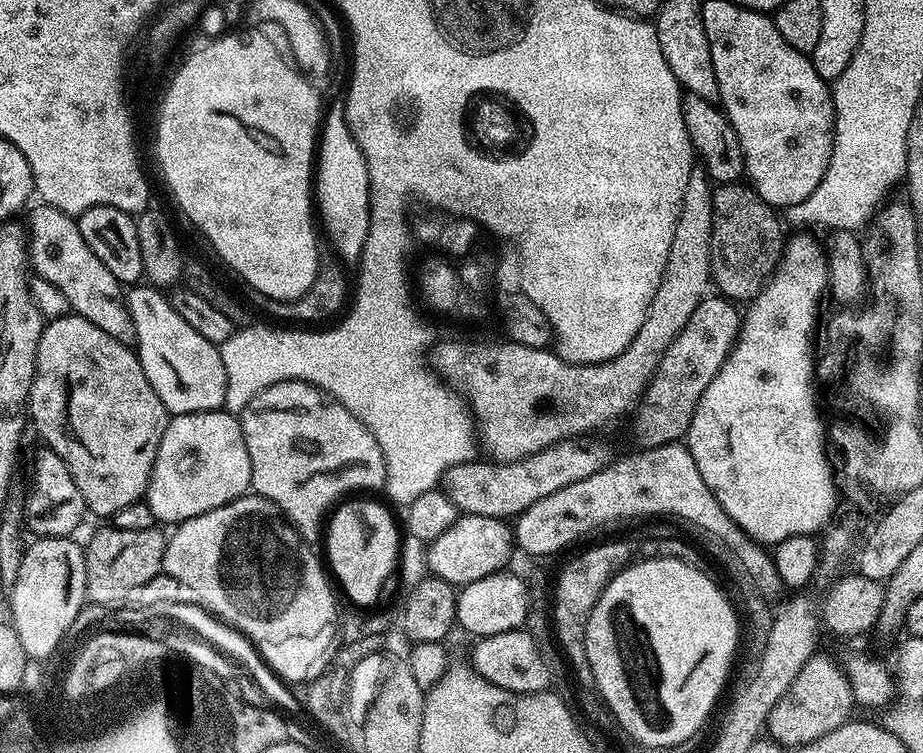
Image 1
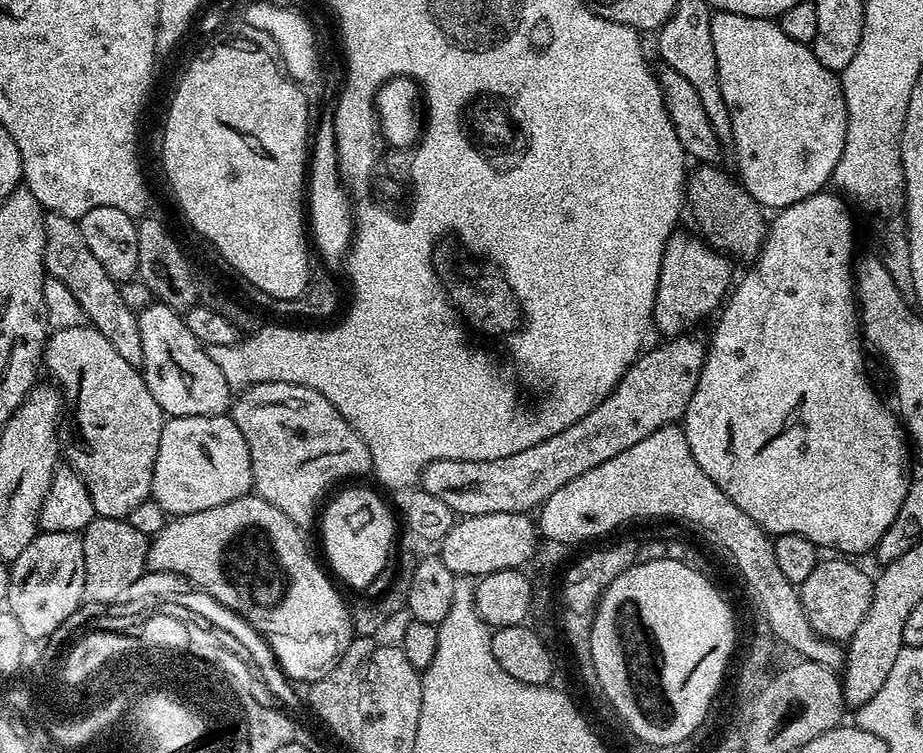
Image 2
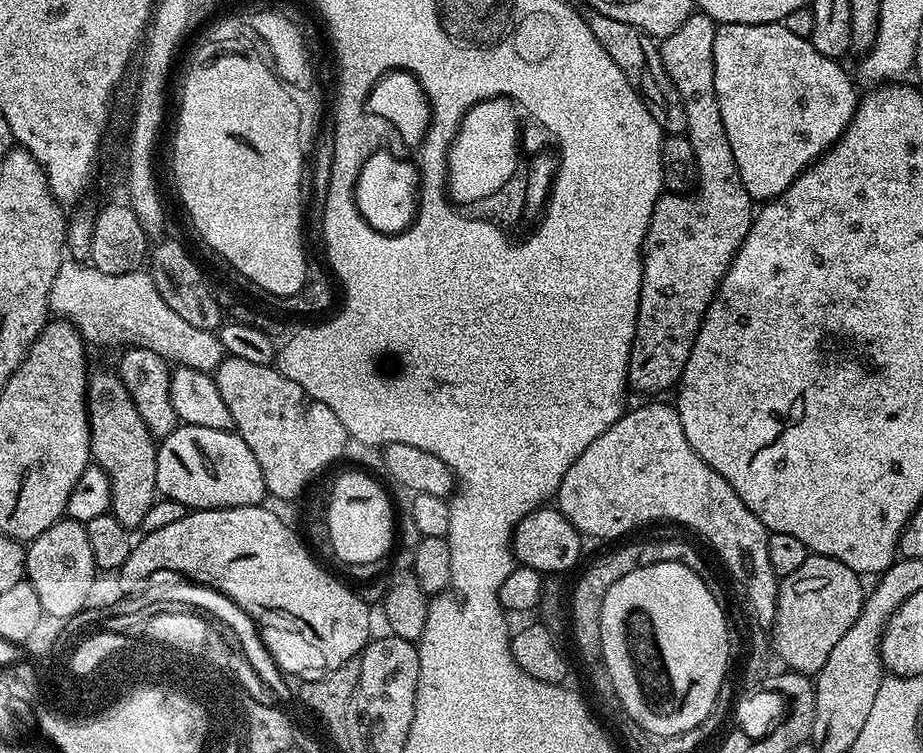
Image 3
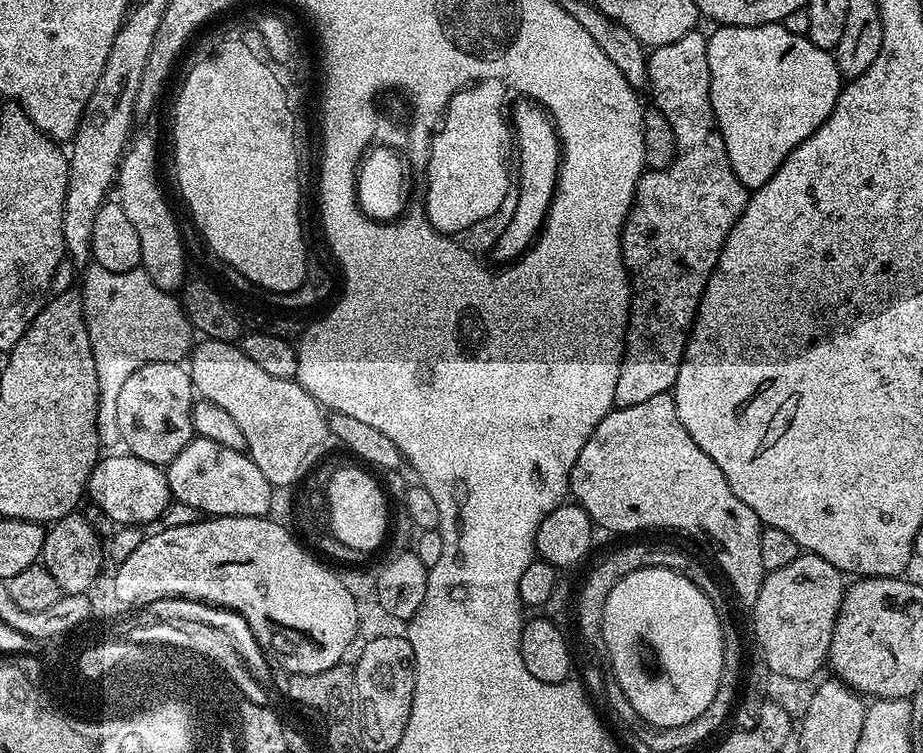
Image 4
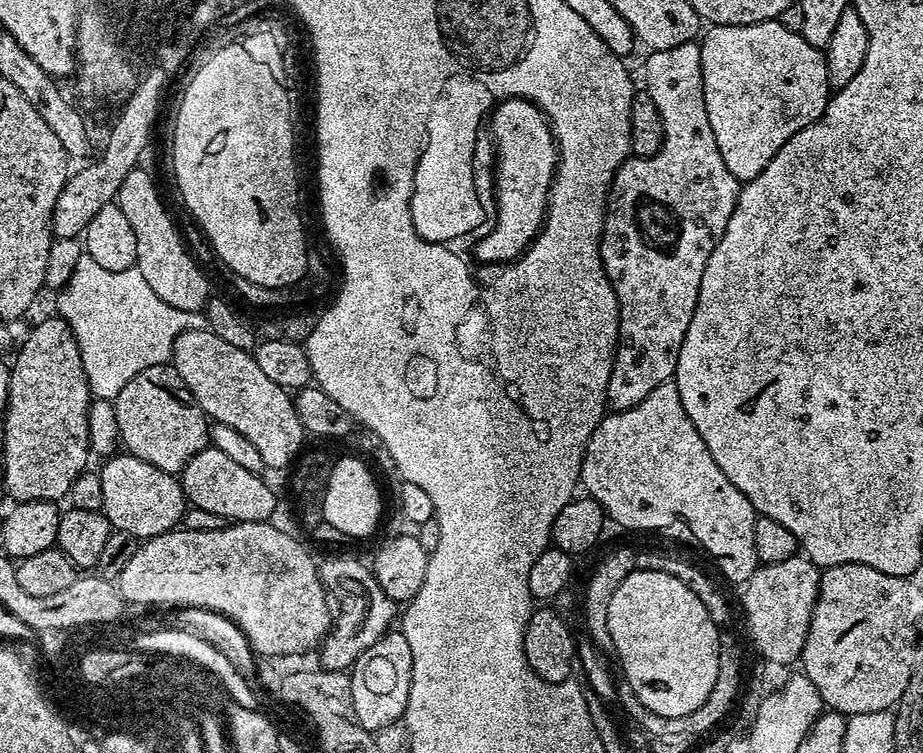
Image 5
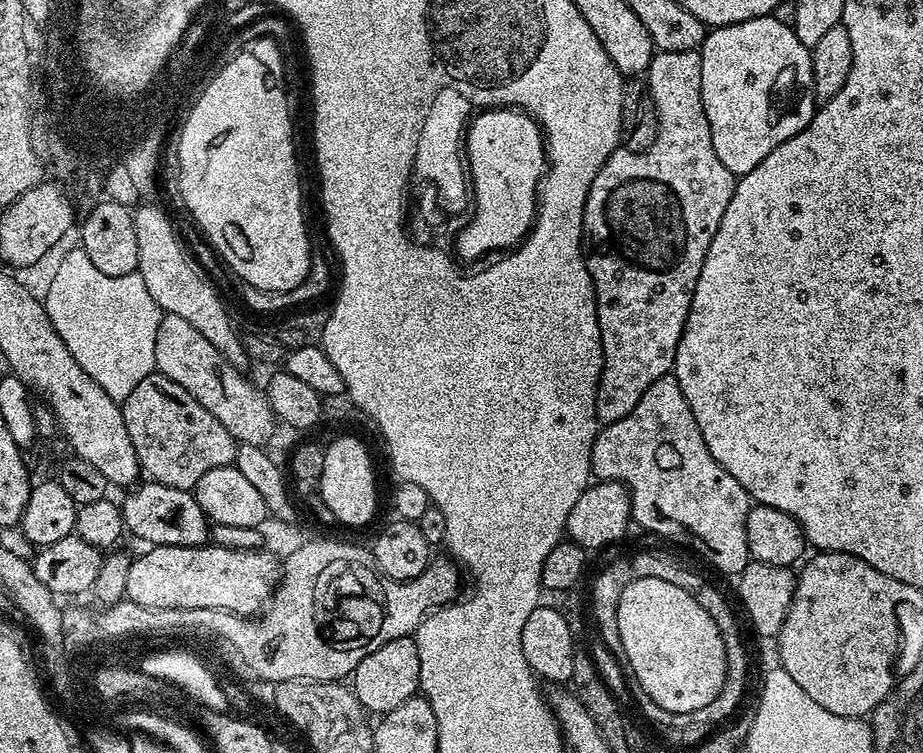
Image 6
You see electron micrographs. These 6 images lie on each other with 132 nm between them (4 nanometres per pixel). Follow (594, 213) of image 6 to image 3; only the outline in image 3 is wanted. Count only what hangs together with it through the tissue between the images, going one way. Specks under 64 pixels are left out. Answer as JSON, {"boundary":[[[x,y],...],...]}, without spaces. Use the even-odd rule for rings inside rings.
{"boundary":[[[696,10],[686,18],[686,22],[682,22],[682,26],[678,26],[678,30],[674,30],[674,34],[663,37],[658,44],[662,66],[666,66],[666,74],[670,74],[670,82],[678,90],[686,110],[686,135],[692,143],[698,177],[694,192],[700,196],[661,194],[654,206],[644,245],[640,247],[642,290],[627,378],[627,383],[631,387],[633,384],[640,392],[664,392],[667,388],[675,389],[679,385],[686,358],[690,358],[696,332],[704,320],[704,311],[708,309],[708,304],[720,286],[720,280],[726,274],[734,254],[742,246],[754,219],[754,201],[746,186],[742,186],[742,178],[734,162],[734,150],[730,150],[726,126],[722,126],[722,110],[718,110],[718,98],[714,90],[714,38],[717,27],[715,20]]]}

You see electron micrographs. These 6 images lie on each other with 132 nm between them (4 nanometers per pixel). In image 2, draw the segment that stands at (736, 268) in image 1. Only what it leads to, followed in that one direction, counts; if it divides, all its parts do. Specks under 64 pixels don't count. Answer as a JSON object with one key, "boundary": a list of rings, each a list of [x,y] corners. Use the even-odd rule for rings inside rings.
{"boundary":[[[697,163],[695,167],[693,172],[691,169],[687,173],[684,185],[686,208],[689,213],[692,211],[693,218],[700,223],[707,243],[733,261],[755,260],[764,244],[764,237],[768,235],[765,209],[744,189],[739,179],[732,177],[731,180],[720,166]]]}

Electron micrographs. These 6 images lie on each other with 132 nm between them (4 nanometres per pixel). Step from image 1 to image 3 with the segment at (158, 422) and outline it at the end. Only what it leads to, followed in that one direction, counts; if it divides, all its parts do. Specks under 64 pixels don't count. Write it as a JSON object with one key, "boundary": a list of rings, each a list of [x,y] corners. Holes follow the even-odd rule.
{"boundary":[[[93,371],[88,382],[88,425],[90,426],[90,438],[92,439],[92,460],[100,469],[108,476],[108,481],[112,487],[112,502],[110,505],[111,515],[118,518],[118,522],[122,522],[122,526],[126,526],[130,530],[136,530],[141,527],[146,512],[150,510],[153,503],[158,499],[156,490],[156,450],[157,441],[154,439],[151,430],[146,426],[146,422],[142,422],[142,414],[138,414],[138,410],[134,406],[134,402],[130,398],[130,394],[126,390],[126,386],[121,382],[119,375],[115,371],[104,373]]]}

